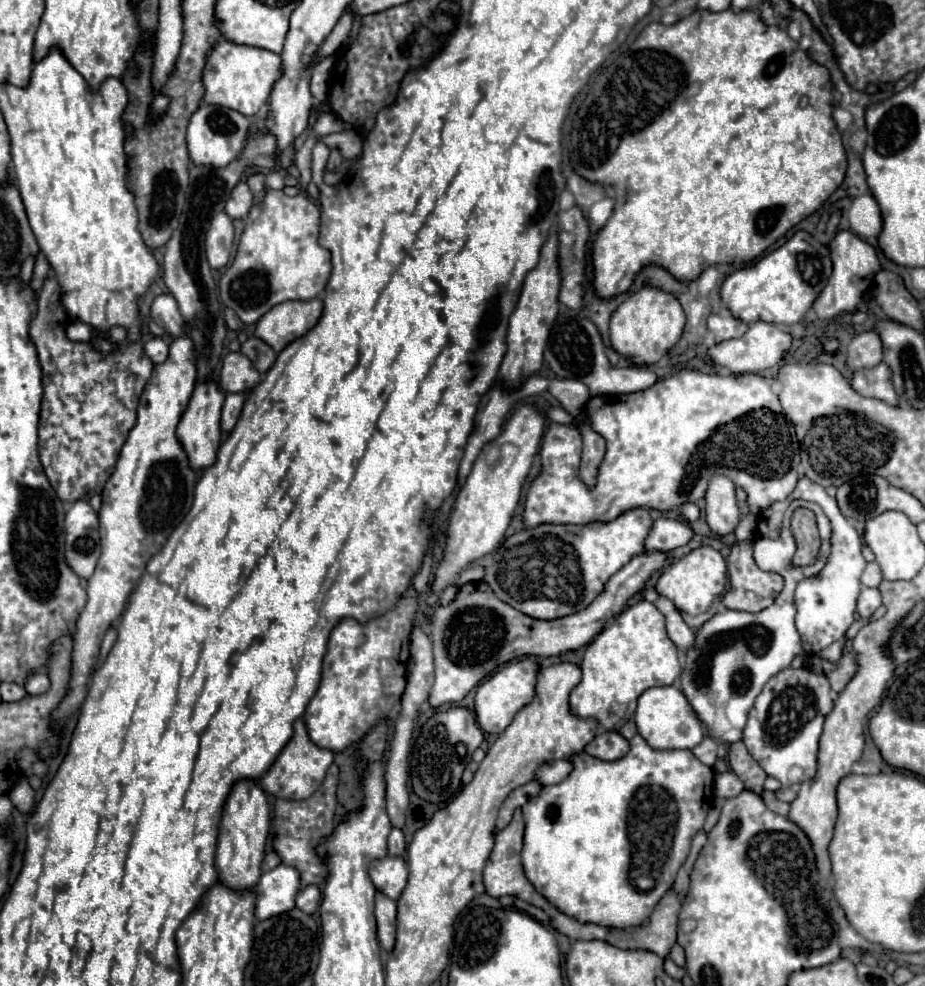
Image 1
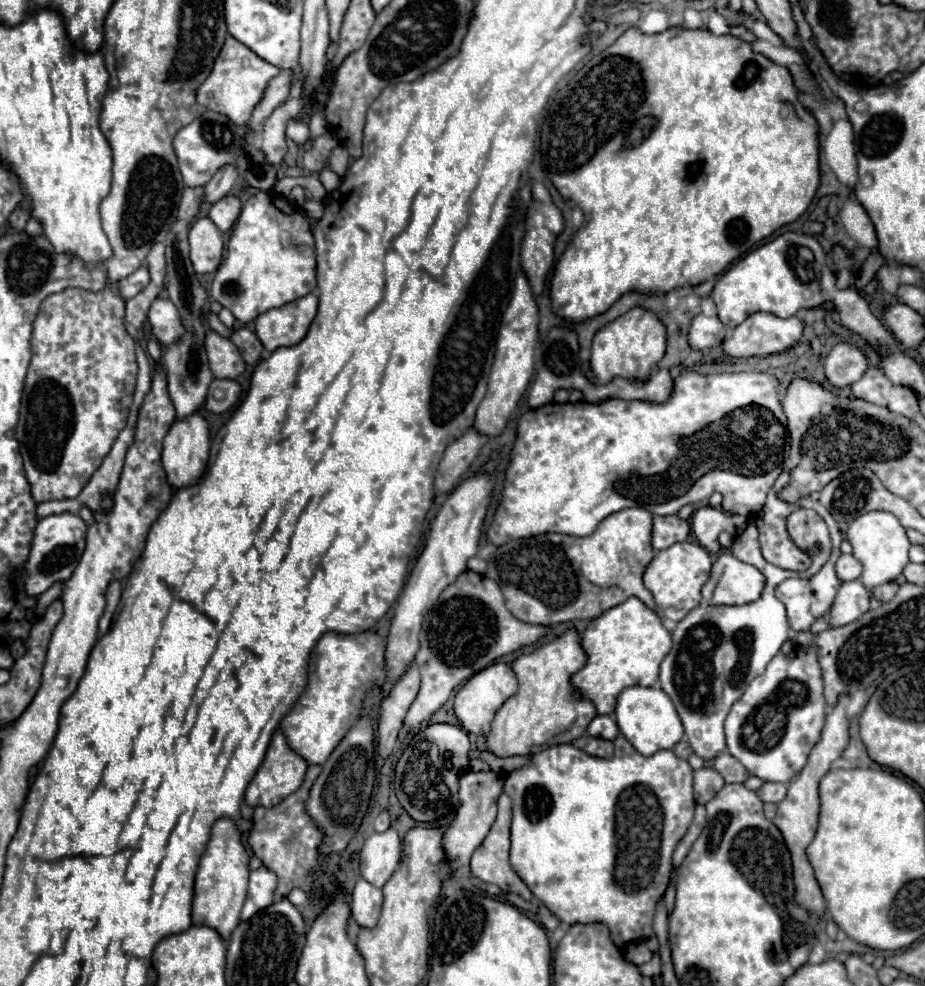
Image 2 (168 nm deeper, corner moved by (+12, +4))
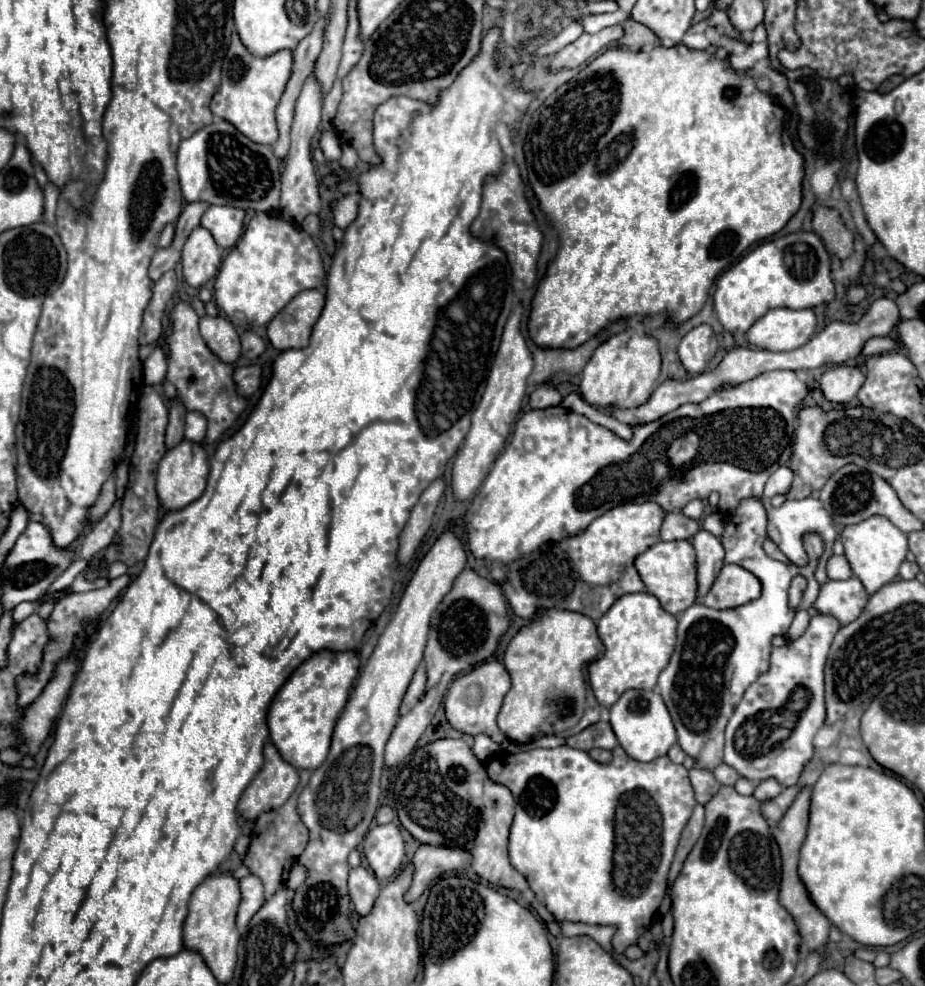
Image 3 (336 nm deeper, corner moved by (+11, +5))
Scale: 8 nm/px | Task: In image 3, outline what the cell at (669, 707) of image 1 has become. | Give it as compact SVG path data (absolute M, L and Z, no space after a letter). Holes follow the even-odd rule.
M625 691L615 705L609 707L609 723L615 731L615 737L619 745L631 755L635 761L651 761L657 757L663 757L669 747L677 741L675 727L671 721L671 715L655 691Z

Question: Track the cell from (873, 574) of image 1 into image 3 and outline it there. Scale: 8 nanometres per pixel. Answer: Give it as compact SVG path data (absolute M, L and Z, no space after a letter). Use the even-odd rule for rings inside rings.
M833 555L827 561L827 577L829 579L849 579L851 575L853 575L853 571L843 555Z

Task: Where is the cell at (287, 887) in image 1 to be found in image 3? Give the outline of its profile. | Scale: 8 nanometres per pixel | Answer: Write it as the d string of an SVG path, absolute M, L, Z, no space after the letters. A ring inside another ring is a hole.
M247 875L239 879L239 889L241 889L241 903L237 911L237 927L243 929L251 921L251 917L259 911L263 905L263 883L255 875Z

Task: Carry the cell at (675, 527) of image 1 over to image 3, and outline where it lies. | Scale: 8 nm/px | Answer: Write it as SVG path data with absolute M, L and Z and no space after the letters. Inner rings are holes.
M681 511L667 513L663 527L661 527L661 539L663 541L677 541L677 539L689 539L699 531L699 523L695 519L685 517Z

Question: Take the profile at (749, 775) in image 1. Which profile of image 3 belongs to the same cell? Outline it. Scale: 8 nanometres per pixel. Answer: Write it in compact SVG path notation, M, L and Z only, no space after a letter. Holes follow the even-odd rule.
M721 763L721 765L713 771L713 775L715 775L715 779L717 779L721 785L735 785L735 781L739 779L737 771L731 769L731 767L727 767L725 763Z

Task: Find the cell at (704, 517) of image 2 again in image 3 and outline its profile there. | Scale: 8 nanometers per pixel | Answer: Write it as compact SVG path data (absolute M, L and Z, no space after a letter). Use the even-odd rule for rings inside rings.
M699 529L699 533L693 537L693 547L697 553L697 599L701 601L711 589L711 583L715 583L715 575L719 575L723 567L725 551L721 541L705 529Z

